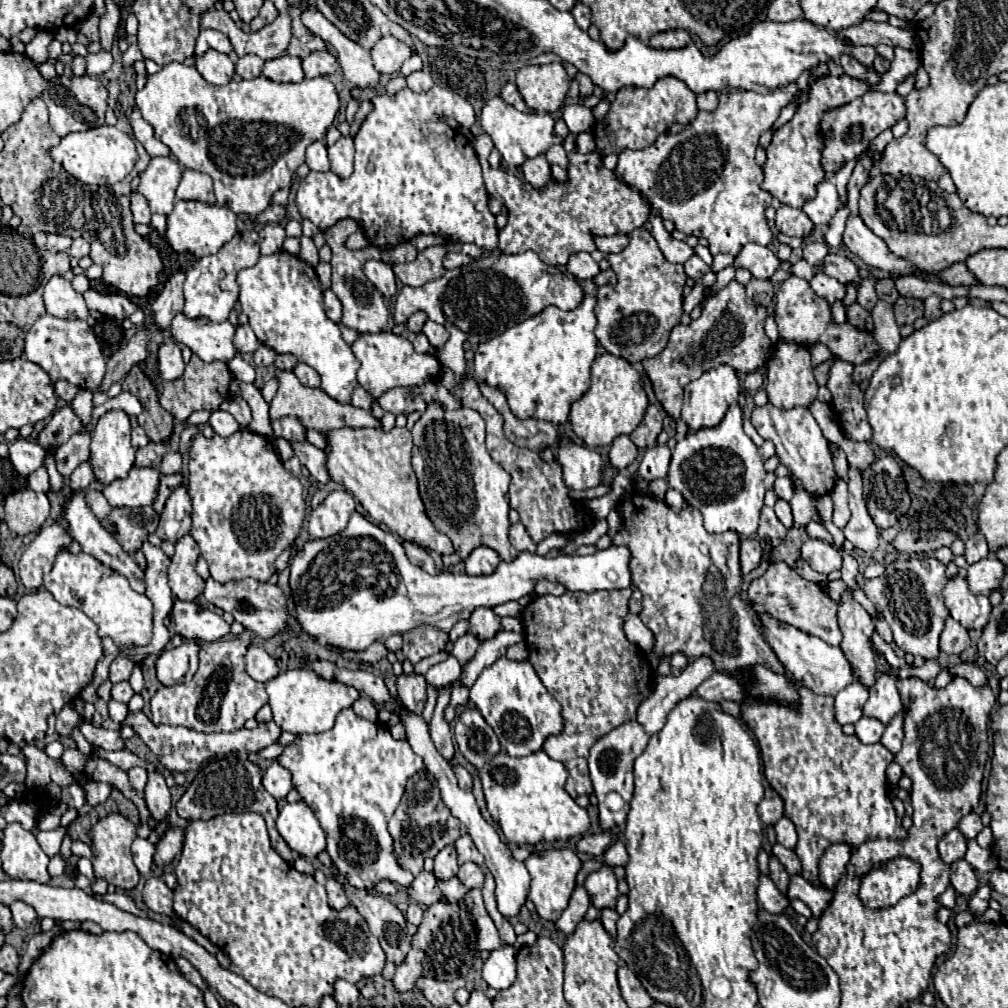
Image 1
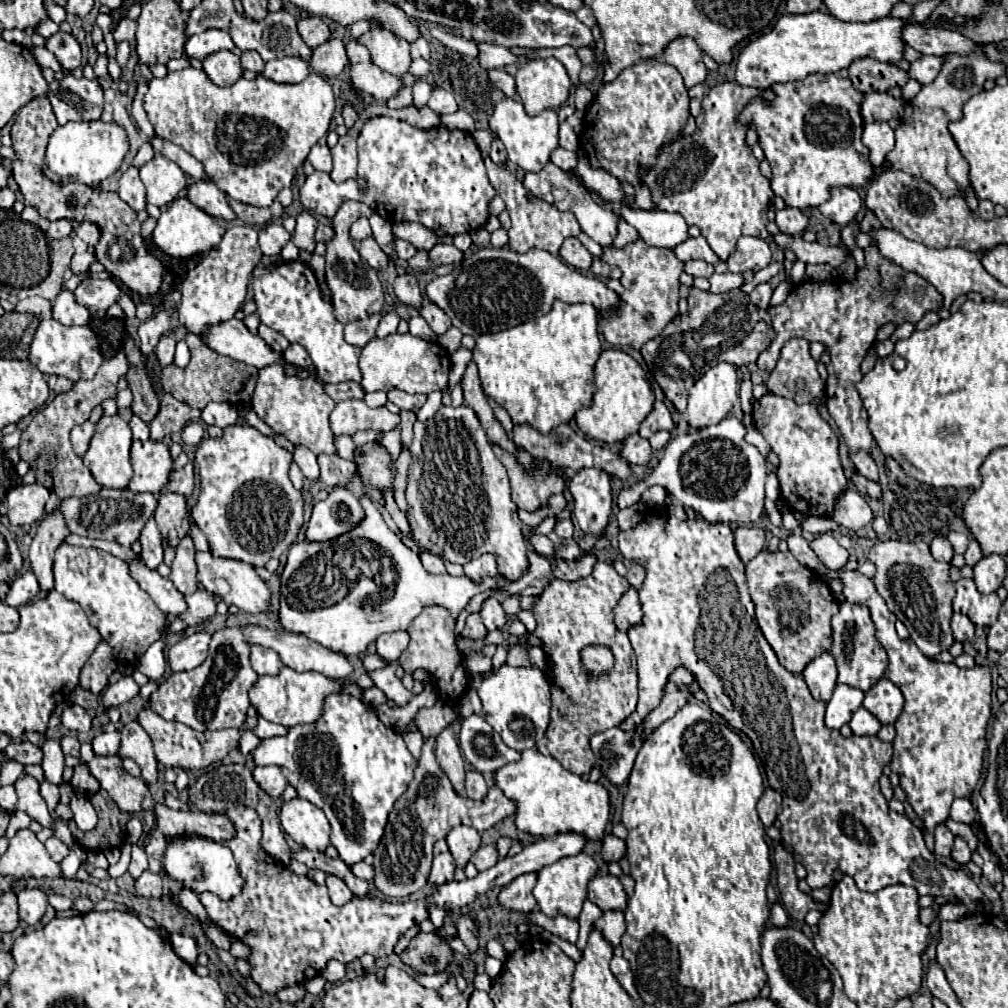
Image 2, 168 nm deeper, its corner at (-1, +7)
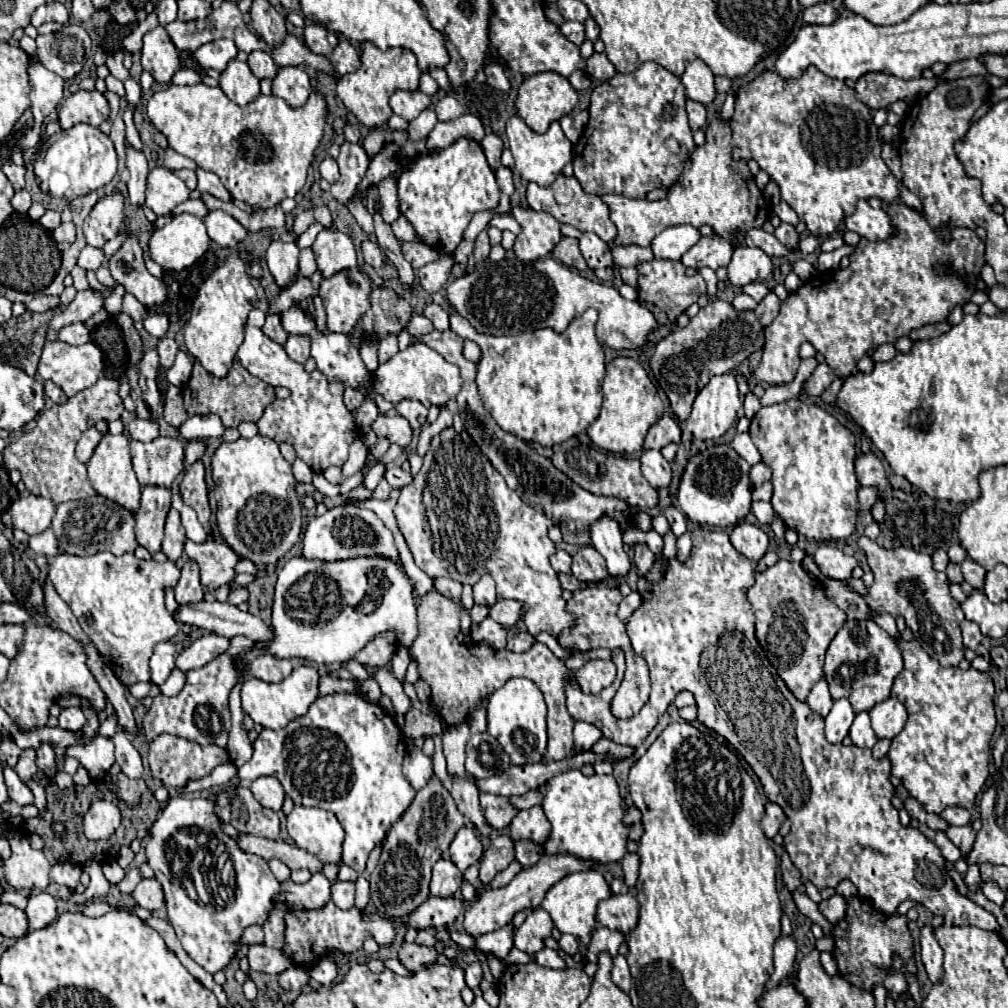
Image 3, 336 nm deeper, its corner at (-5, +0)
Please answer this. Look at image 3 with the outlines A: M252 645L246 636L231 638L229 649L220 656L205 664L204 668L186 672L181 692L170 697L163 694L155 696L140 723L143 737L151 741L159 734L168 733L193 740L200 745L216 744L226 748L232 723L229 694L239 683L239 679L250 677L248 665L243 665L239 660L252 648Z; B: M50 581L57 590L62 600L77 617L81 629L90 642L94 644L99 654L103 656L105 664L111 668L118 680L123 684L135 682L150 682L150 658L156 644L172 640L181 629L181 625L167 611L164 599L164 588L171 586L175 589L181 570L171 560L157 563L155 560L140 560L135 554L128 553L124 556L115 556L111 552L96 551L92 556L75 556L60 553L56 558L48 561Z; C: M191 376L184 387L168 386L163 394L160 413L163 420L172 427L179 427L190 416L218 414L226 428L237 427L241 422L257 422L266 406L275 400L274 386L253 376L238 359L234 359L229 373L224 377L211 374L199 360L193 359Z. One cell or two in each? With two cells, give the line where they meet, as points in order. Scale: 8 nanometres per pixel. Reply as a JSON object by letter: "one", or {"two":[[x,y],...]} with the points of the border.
{"A":"one","B":"one","C":{"two":[[181,388],[183,407],[189,416]]}}

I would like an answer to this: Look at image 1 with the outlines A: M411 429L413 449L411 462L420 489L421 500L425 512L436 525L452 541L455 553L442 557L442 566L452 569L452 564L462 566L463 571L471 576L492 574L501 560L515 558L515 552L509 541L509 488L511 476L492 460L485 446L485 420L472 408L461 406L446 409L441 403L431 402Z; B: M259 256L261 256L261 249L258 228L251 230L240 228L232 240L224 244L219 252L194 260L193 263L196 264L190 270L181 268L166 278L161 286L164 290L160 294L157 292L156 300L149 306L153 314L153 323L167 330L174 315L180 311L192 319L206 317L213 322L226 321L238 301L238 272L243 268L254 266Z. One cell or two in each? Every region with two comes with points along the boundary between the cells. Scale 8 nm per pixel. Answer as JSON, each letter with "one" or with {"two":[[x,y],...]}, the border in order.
{"A":{"two":[[501,559],[491,547],[482,544],[477,546],[461,564]]},"B":{"two":[[185,270],[182,284],[183,310]]}}

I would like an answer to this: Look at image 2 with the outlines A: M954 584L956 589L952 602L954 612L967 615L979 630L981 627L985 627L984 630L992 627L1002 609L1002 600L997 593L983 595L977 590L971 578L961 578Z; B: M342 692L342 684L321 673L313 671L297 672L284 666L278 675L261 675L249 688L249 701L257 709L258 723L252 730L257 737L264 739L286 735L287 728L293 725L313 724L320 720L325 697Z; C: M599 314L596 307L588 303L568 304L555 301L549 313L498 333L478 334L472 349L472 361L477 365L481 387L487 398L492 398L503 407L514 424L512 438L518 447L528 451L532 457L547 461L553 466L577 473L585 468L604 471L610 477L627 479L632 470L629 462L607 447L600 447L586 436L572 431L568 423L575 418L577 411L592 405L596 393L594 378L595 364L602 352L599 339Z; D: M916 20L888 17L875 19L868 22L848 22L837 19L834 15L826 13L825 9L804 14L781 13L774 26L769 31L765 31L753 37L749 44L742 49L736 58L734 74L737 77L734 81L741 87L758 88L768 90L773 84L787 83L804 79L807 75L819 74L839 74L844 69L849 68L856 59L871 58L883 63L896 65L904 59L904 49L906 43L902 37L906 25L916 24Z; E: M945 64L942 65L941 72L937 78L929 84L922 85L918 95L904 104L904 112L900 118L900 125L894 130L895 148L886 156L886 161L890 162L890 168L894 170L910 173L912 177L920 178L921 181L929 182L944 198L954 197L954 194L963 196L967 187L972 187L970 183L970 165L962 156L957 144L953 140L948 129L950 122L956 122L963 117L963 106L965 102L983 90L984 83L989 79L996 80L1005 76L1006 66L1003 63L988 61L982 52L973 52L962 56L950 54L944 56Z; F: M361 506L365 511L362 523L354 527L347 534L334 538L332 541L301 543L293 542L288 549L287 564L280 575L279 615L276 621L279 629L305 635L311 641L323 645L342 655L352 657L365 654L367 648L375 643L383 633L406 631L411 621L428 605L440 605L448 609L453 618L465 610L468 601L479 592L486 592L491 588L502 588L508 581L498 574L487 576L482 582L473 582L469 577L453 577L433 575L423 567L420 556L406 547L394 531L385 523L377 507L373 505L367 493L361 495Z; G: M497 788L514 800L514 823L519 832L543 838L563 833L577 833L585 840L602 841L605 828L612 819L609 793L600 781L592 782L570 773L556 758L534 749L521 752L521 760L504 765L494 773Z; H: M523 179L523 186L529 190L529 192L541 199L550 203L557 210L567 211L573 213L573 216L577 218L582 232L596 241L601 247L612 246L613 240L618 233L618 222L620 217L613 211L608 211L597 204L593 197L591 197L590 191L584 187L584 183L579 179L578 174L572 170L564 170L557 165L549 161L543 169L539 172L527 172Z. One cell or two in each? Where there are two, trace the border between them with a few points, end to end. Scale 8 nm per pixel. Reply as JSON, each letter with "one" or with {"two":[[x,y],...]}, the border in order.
{"A":"one","B":{"two":[[259,718],[266,718],[282,724],[286,728]]},"C":{"two":[[567,424],[559,424],[546,434],[527,424],[514,425]]},"D":"one","E":"one","F":"one","G":"one","H":"one"}

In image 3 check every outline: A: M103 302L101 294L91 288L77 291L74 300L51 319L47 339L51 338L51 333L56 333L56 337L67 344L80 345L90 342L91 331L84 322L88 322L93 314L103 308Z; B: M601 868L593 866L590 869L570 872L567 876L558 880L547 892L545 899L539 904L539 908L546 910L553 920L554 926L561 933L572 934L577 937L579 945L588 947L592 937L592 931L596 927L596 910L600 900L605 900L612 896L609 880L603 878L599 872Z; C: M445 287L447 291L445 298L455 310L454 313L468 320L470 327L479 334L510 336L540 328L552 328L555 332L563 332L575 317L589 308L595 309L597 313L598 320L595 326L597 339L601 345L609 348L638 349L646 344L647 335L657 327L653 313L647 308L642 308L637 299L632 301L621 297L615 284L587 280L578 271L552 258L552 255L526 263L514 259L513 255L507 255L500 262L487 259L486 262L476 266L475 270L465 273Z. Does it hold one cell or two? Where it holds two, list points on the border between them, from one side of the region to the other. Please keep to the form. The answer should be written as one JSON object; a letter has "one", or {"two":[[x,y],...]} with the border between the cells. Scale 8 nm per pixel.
{"A":{"two":[[83,323],[68,323],[55,332]]},"B":"one","C":"one"}

